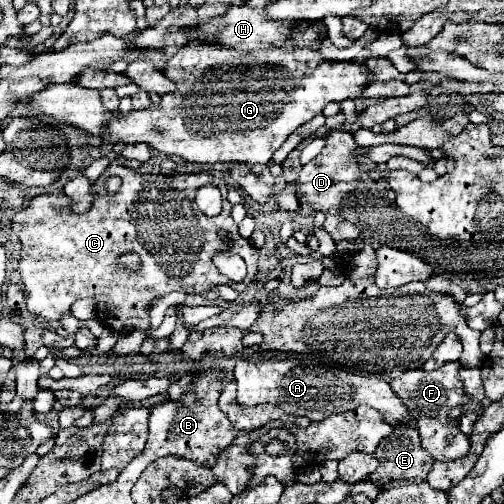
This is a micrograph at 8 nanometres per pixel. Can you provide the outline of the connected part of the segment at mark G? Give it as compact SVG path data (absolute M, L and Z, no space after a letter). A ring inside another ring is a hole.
M187 43L187 45L199 45L205 49L179 49L165 65L165 75L175 81L177 91L167 93L159 99L159 103L153 103L151 107L143 109L143 111L131 111L123 117L115 117L109 123L105 123L101 127L101 139L105 139L107 143L125 143L125 145L137 145L137 143L147 143L149 149L159 151L159 153L167 153L167 155L179 155L185 161L197 161L197 163L217 163L217 161L251 161L251 163L267 163L271 161L271 155L277 147L283 145L283 141L289 137L289 133L293 133L299 125L311 121L315 115L319 115L323 111L323 107L329 101L343 101L343 99L357 99L361 97L361 89L369 83L367 79L367 69L359 63L353 61L331 61L325 59L319 51L315 49L261 49L257 53L237 53L237 51L227 51L227 49L213 49L211 45L201 45L201 43Z

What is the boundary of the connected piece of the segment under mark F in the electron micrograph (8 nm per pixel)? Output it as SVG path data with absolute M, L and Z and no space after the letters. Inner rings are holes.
M451 361L451 363L445 363L437 371L413 369L413 371L405 371L399 379L391 379L389 381L391 389L409 407L411 417L415 419L415 425L419 429L423 449L429 451L435 461L459 459L459 457L463 457L469 451L469 439L461 433L461 427L457 423L449 423L451 409L459 407L459 405L461 405L463 413L481 409L481 403L465 393L463 383L459 379L459 369L461 369L461 363L459 361Z

